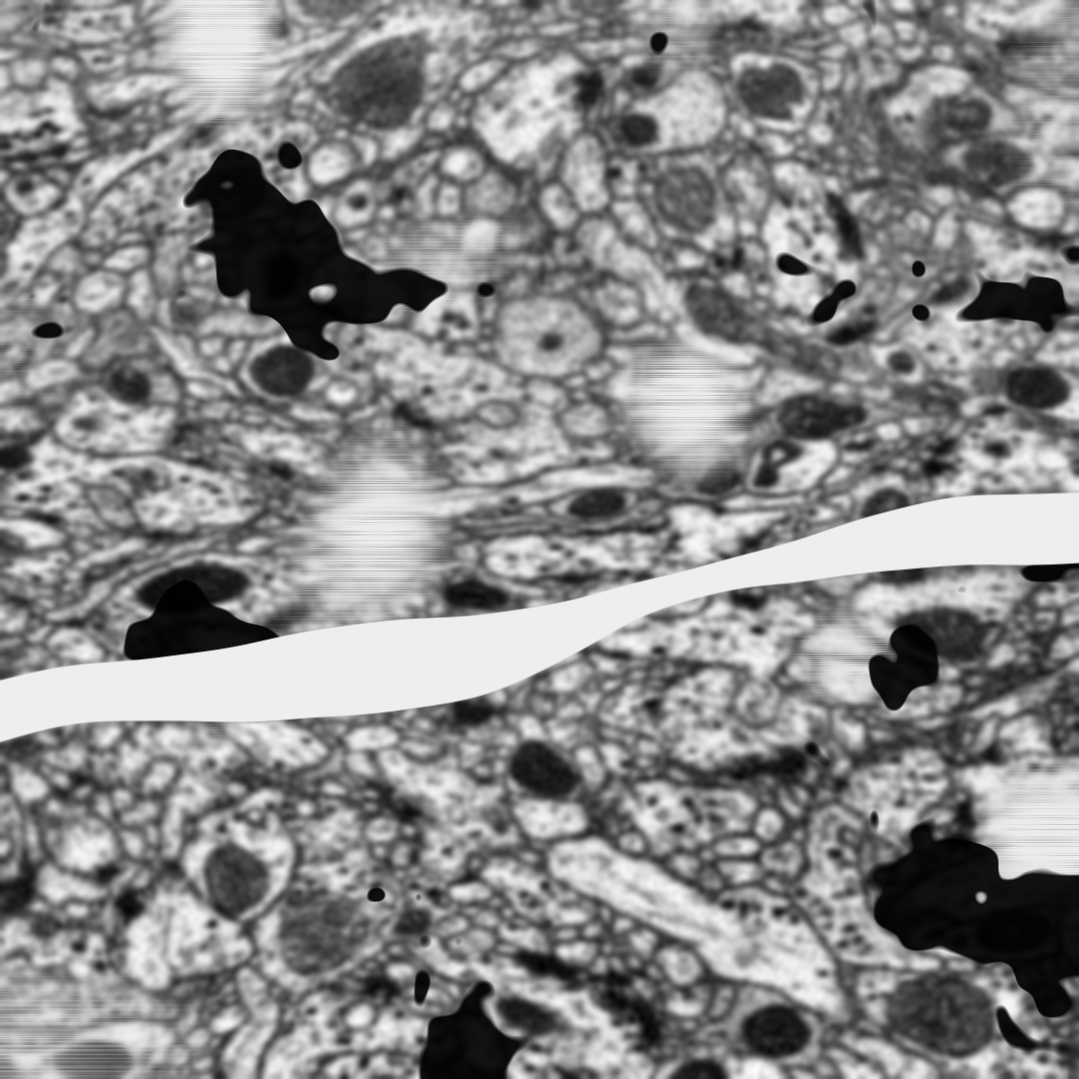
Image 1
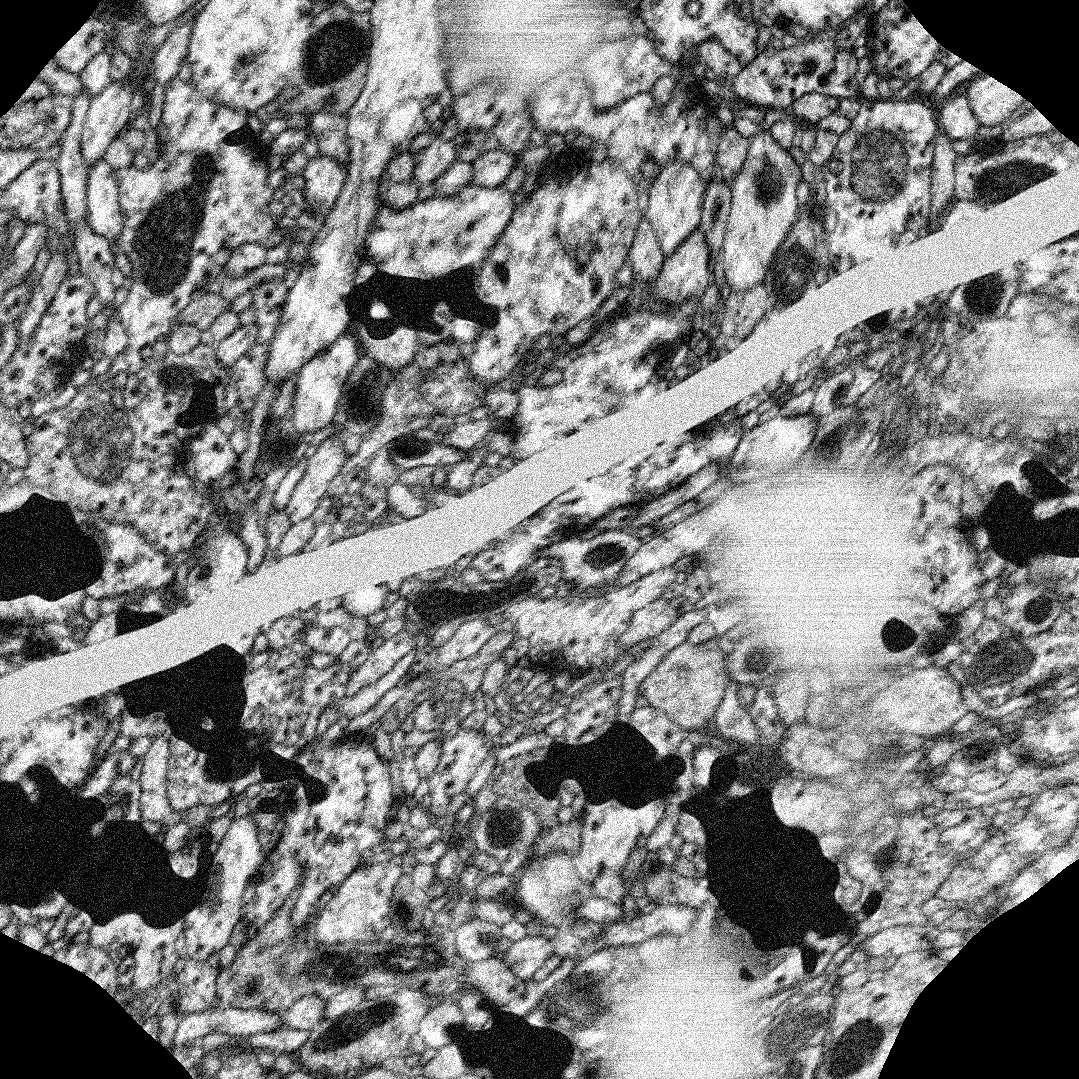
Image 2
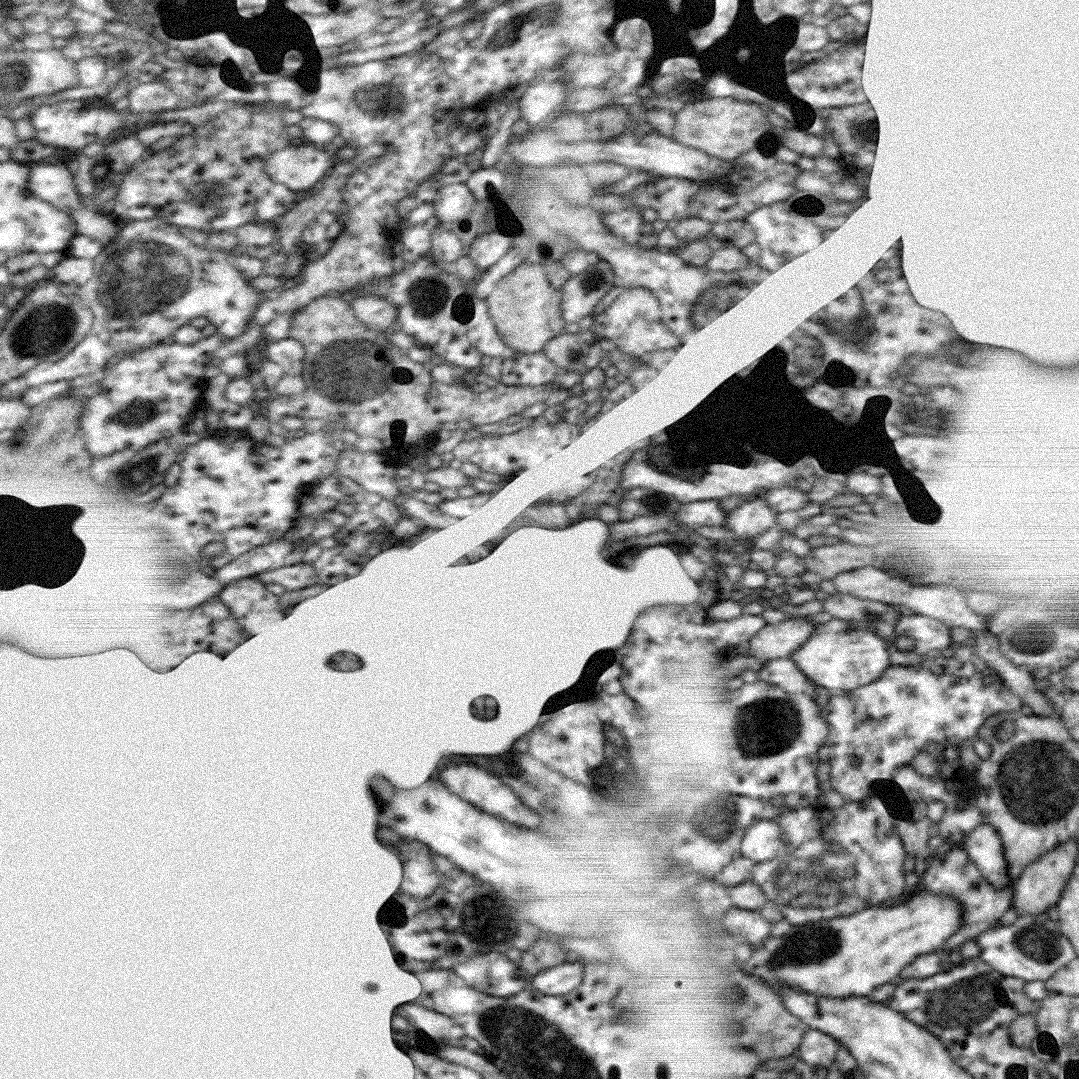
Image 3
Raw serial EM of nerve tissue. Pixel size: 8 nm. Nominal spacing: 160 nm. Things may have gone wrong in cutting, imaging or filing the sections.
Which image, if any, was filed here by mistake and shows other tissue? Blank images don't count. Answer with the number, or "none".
none

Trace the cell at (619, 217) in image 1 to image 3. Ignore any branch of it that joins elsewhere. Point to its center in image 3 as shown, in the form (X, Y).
(601, 174)

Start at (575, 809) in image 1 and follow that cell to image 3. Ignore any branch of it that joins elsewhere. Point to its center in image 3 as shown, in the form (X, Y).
(476, 787)

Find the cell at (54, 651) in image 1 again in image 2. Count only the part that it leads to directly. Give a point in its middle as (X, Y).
(154, 803)

